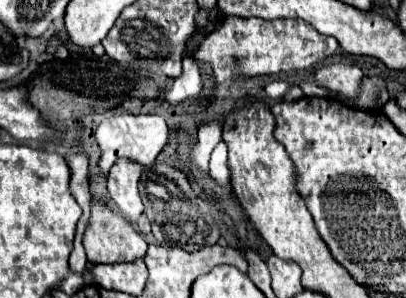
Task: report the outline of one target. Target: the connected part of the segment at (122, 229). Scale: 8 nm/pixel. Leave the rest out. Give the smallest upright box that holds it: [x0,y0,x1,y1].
[82,199,148,269]

